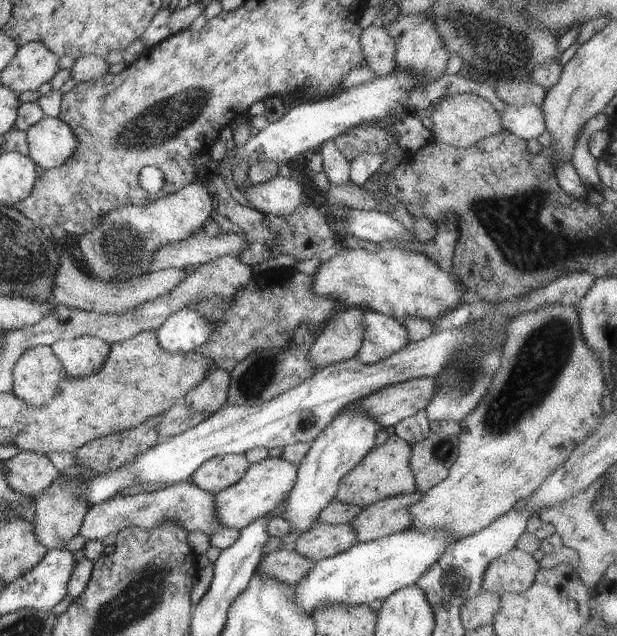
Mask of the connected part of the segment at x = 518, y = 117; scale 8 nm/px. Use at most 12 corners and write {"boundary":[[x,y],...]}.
{"boundary":[[507,105],[504,129],[524,141],[545,130],[537,105]]}

